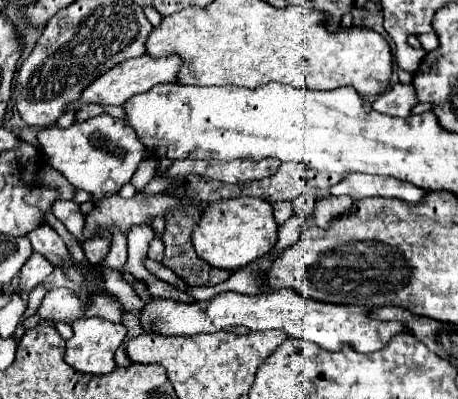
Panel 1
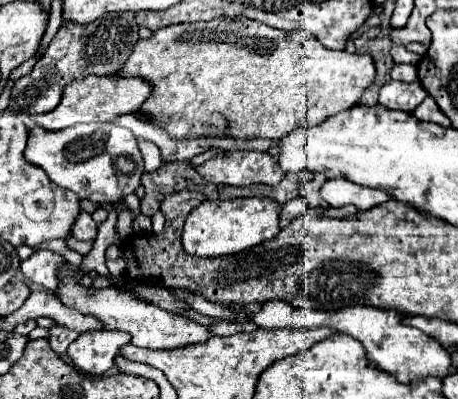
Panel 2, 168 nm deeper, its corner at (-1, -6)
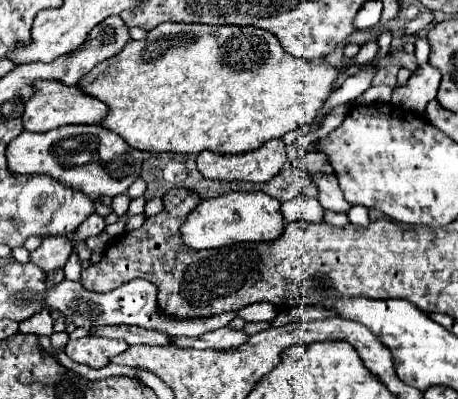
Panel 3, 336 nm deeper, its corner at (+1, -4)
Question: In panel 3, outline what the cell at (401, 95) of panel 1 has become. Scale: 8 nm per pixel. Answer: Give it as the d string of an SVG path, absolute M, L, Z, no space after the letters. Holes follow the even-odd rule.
M425 63L423 67L413 71L413 75L409 77L409 83L405 87L397 87L393 91L391 103L399 105L403 109L409 109L413 113L421 113L421 111L425 111L427 103L435 99L439 83L441 83L439 69Z

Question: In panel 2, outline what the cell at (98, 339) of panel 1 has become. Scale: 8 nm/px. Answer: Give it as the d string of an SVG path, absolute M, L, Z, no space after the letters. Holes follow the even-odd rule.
M85 331L67 349L67 357L75 367L91 375L103 375L115 365L115 355L131 341L125 331Z

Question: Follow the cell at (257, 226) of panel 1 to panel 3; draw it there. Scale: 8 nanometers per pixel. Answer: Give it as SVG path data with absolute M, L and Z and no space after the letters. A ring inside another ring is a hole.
M231 191L219 197L201 199L183 223L183 243L191 249L215 249L233 243L275 241L283 233L281 203L261 191Z

